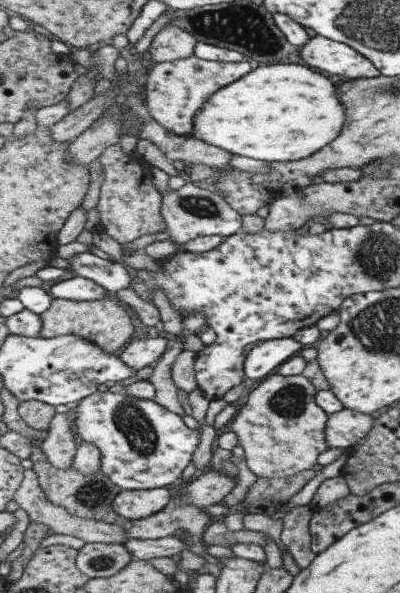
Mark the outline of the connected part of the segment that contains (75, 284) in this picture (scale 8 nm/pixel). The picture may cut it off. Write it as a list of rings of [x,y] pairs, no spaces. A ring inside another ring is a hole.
[[[80,276],[62,280],[51,287],[51,294],[54,298],[76,301],[98,300],[103,296],[103,293],[103,288],[99,283]]]

